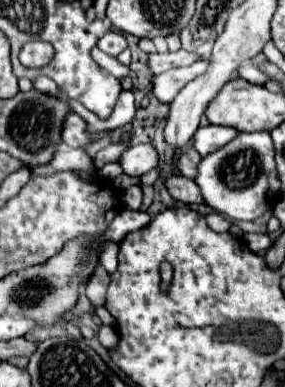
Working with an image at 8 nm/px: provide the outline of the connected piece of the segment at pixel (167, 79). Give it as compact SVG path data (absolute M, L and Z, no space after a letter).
M198 60L194 62L192 66L188 68L174 68L174 70L168 70L160 76L154 78L154 96L160 100L160 102L166 102L170 104L174 100L174 96L190 82L194 80L196 76L204 74L204 70L208 70L208 60Z

